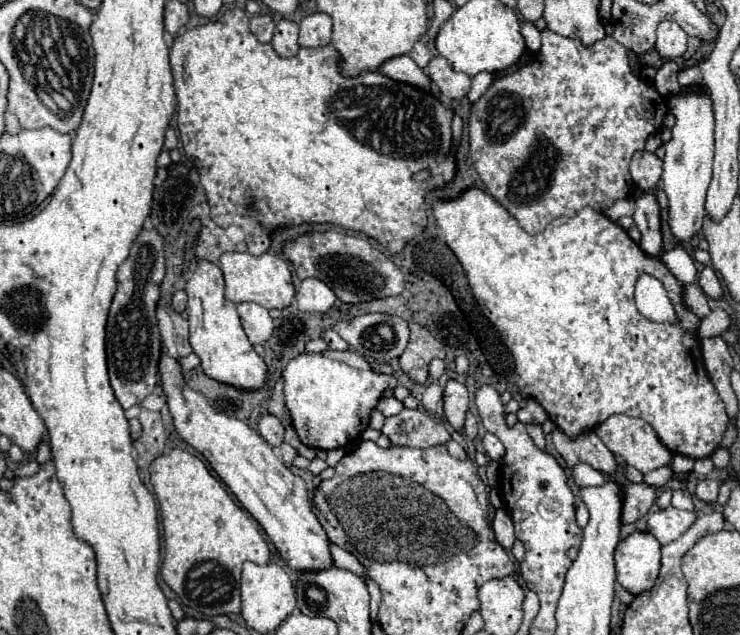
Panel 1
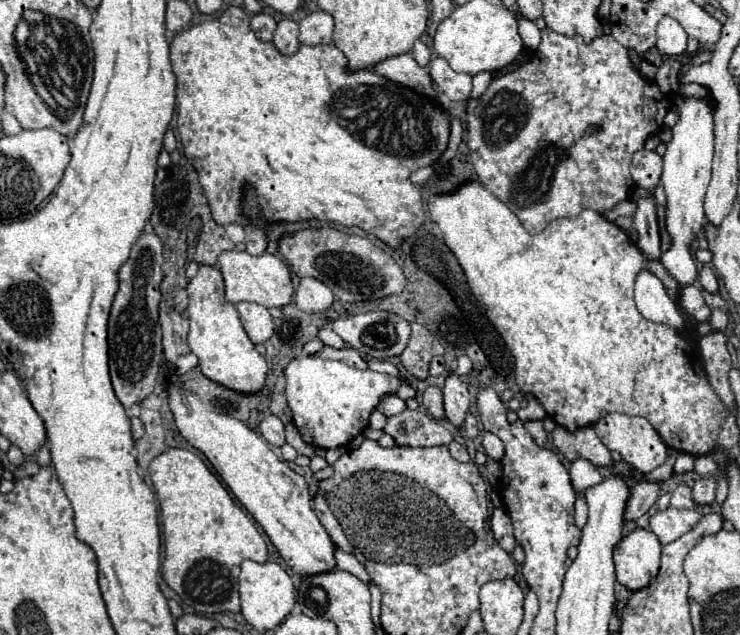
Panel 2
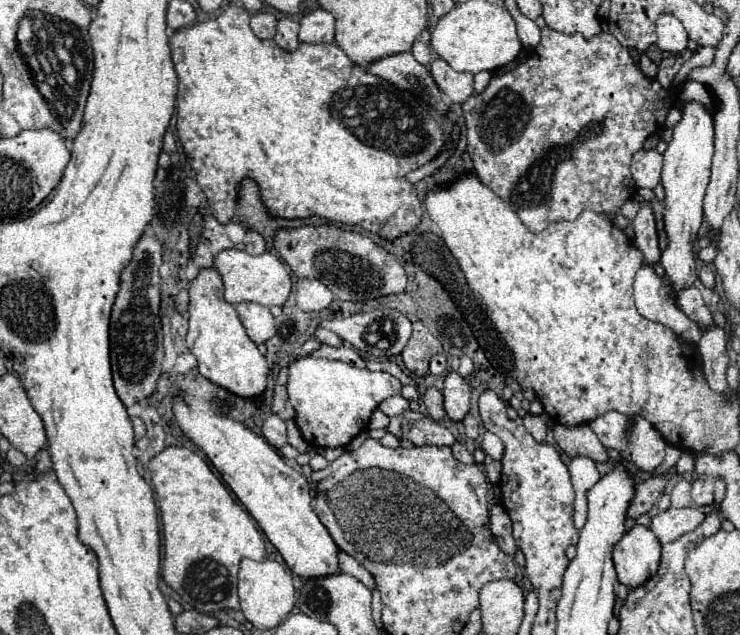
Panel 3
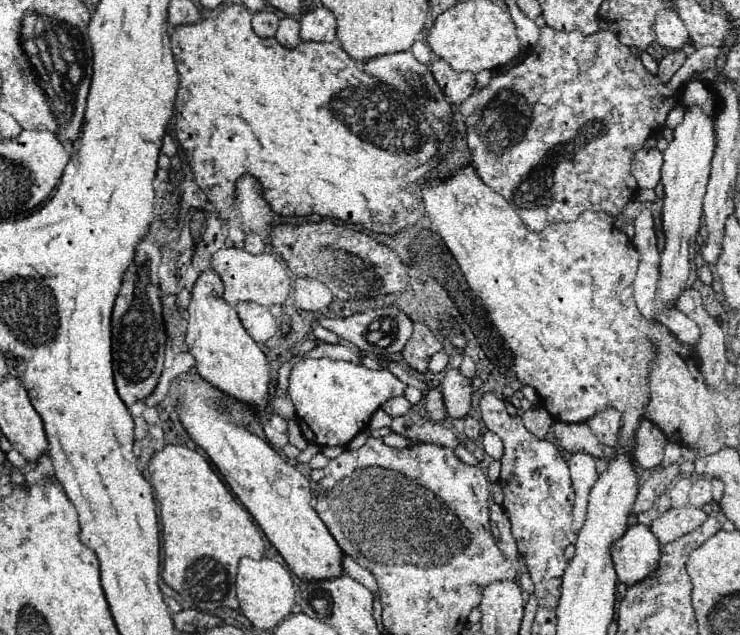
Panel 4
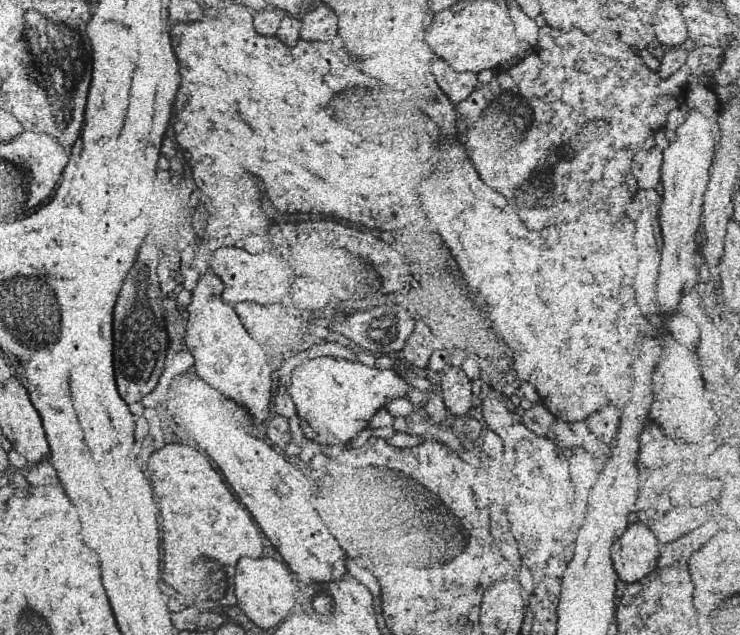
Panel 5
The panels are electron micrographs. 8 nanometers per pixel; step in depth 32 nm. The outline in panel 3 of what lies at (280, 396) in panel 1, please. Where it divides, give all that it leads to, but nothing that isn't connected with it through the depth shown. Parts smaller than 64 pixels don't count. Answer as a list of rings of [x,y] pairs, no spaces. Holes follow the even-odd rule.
[[[282,368],[276,376],[276,386],[274,386],[274,398],[272,398],[272,412],[278,414],[282,420],[290,420],[294,416],[294,410],[288,402],[288,394],[286,394],[286,368]]]

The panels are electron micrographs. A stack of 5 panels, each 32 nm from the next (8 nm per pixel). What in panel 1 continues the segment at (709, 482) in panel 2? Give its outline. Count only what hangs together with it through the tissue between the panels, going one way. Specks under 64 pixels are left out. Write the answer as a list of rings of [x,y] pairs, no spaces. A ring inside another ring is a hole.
[[[704,478],[696,484],[696,498],[702,500],[702,502],[716,502],[716,496],[718,496],[718,486],[720,482],[718,480],[712,480],[712,478]]]

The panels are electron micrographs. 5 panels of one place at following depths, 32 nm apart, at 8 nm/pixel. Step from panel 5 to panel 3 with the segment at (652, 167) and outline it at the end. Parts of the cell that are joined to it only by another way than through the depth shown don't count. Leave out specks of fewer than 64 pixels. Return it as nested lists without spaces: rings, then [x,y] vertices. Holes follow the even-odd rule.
[[[654,148],[636,152],[632,156],[630,171],[638,188],[653,190],[654,186],[660,182],[662,154],[658,154]]]

